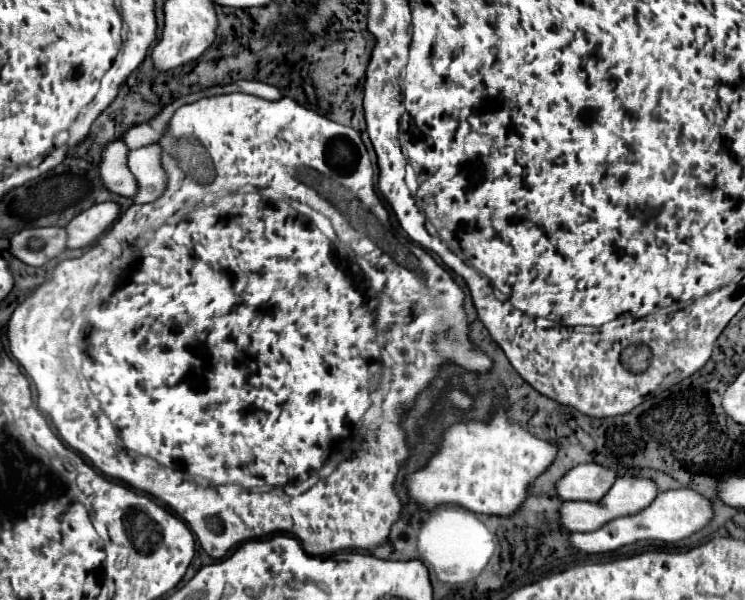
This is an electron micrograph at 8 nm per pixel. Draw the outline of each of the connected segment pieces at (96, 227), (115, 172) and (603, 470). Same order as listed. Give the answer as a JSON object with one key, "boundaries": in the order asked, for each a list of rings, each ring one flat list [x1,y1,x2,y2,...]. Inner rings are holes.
{"boundaries":[[[115,201,93,205,91,209,79,213,69,225,67,225,67,247,91,247,121,215,121,205]],[[123,141,109,143,101,155,101,179,109,191,117,195,133,197,139,185,137,185,137,179,133,179,133,175,129,173,127,155,129,155,129,149]],[[581,463,573,467,559,483,557,493,565,501,601,501,613,487,617,473,597,463]]]}

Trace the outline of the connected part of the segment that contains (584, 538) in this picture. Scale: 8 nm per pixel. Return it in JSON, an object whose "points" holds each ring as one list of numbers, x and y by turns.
{"points":[[677,489,677,491,663,491,659,497,649,505,649,509,643,509,637,515,619,517,605,527,593,531,593,533,573,533,569,537,571,545,579,551,587,553,607,553,621,549,623,545,633,545,637,541,663,541,663,543,677,543,681,539,687,539,695,535,697,531,705,529,713,521,713,501,701,495,695,489]]}

